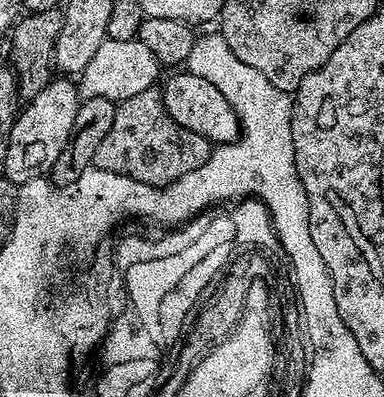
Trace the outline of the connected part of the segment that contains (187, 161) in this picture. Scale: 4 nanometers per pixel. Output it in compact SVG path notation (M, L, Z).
M160 90L135 93L135 97L120 100L116 108L114 121L117 127L111 126L113 135L107 133L101 144L101 163L105 163L105 167L113 167L113 171L129 171L129 176L149 179L149 183L165 183L165 179L173 179L173 175L181 175L181 171L189 171L189 167L199 169L197 163L205 159L205 138L199 133L191 133L191 129L183 129L183 125L167 113L165 96Z

